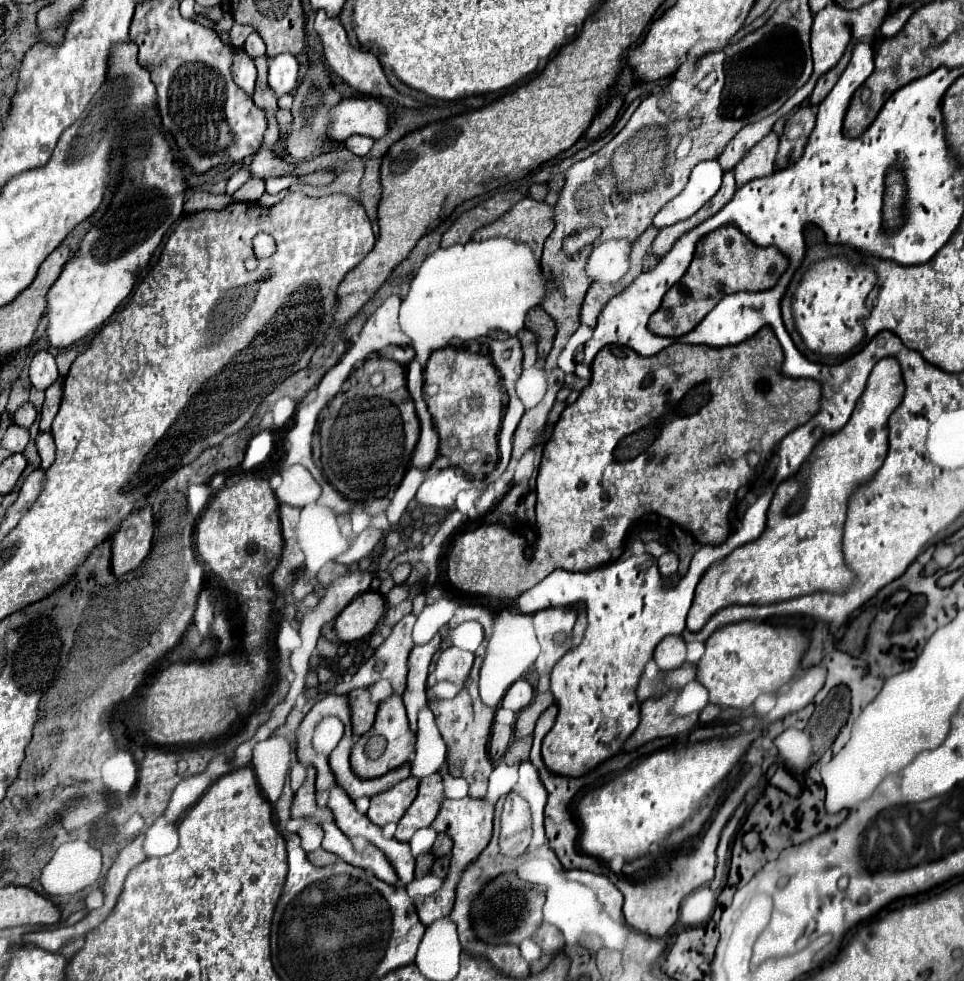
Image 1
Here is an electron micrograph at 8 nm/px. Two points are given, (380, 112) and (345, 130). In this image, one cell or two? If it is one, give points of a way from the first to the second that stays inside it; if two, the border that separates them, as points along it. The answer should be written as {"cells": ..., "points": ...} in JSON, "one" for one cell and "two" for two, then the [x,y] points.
{"cells":"one","points":[[362,122]]}

